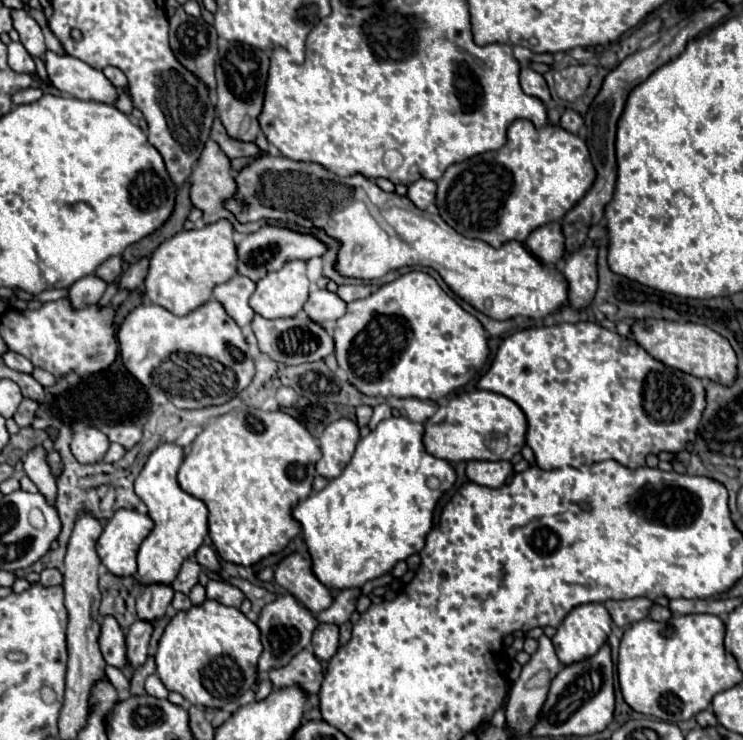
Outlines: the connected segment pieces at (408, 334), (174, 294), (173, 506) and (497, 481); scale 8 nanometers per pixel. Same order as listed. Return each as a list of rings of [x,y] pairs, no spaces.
[[[407,272],[397,280],[381,286],[363,300],[347,304],[347,312],[333,328],[335,356],[349,382],[367,396],[383,398],[421,398],[439,402],[455,388],[465,386],[487,360],[489,348],[485,330],[475,316],[465,312],[441,286],[425,272]]]
[[[227,220],[207,224],[201,230],[183,230],[161,242],[151,258],[145,278],[145,296],[151,304],[163,306],[175,316],[185,316],[211,298],[211,288],[227,282],[235,272],[233,228]]]
[[[161,444],[153,450],[141,474],[135,480],[135,494],[147,504],[147,514],[155,522],[153,532],[143,540],[139,556],[137,556],[137,578],[141,586],[163,584],[171,586],[177,578],[179,568],[185,560],[189,560],[197,548],[203,544],[207,536],[207,506],[181,490],[177,482],[177,470],[183,462],[183,448],[175,444]]]
[[[471,460],[471,462],[467,462],[465,472],[467,472],[467,478],[475,484],[481,484],[487,488],[499,488],[505,484],[511,470],[513,470],[511,462],[505,462],[505,460],[499,460],[499,462]]]

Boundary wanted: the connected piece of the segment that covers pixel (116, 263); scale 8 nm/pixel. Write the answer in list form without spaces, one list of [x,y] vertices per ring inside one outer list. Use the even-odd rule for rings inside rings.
[[[113,256],[111,260],[105,260],[97,270],[95,276],[99,276],[103,282],[113,284],[117,280],[117,276],[123,272],[123,260],[121,256]]]

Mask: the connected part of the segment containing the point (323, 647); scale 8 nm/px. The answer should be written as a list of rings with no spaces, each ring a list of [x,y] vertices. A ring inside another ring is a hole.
[[[319,624],[313,632],[313,654],[317,660],[327,662],[337,652],[339,644],[339,628],[335,624]]]

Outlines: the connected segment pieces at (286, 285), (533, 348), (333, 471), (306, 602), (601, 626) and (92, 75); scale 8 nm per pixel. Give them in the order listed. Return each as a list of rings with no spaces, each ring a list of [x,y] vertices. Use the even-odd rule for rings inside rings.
[[[303,260],[285,262],[279,272],[269,272],[257,282],[249,306],[255,314],[275,320],[291,318],[301,312],[309,294],[309,278]]]
[[[588,321],[577,322],[576,324],[561,323],[550,326],[531,327],[527,328],[527,330],[513,332],[511,336],[507,336],[499,344],[499,350],[495,354],[495,360],[493,360],[491,368],[487,370],[487,374],[477,382],[477,388],[503,394],[503,396],[511,398],[525,412],[525,416],[527,416],[527,446],[533,450],[535,462],[543,470],[553,470],[553,468],[563,468],[563,466],[573,466],[577,470],[585,470],[585,468],[591,468],[597,462],[609,460],[609,458],[611,460],[617,460],[619,464],[623,464],[627,468],[639,468],[639,466],[645,466],[645,458],[649,454],[659,454],[659,452],[673,452],[673,454],[677,454],[677,452],[685,450],[685,446],[689,442],[695,442],[697,428],[699,428],[703,410],[707,406],[705,386],[703,386],[703,382],[699,378],[661,364],[659,360],[651,358],[635,340],[623,338],[617,332],[611,332],[607,328],[601,328],[601,326]],[[557,360],[565,360],[569,364],[569,368],[567,370],[559,370],[555,366]]]
[[[341,418],[329,424],[319,438],[323,456],[315,464],[317,474],[327,480],[333,480],[335,476],[339,476],[343,468],[349,464],[357,442],[359,442],[359,428],[353,420]]]
[[[293,552],[275,566],[275,582],[313,614],[331,604],[331,592],[311,572],[309,552]]]
[[[603,604],[575,606],[551,638],[561,664],[593,656],[611,632],[611,616]]]
[[[47,50],[45,70],[49,82],[63,94],[71,94],[79,100],[95,100],[105,104],[113,104],[117,100],[117,90],[103,76],[103,72],[91,68],[75,56]]]

